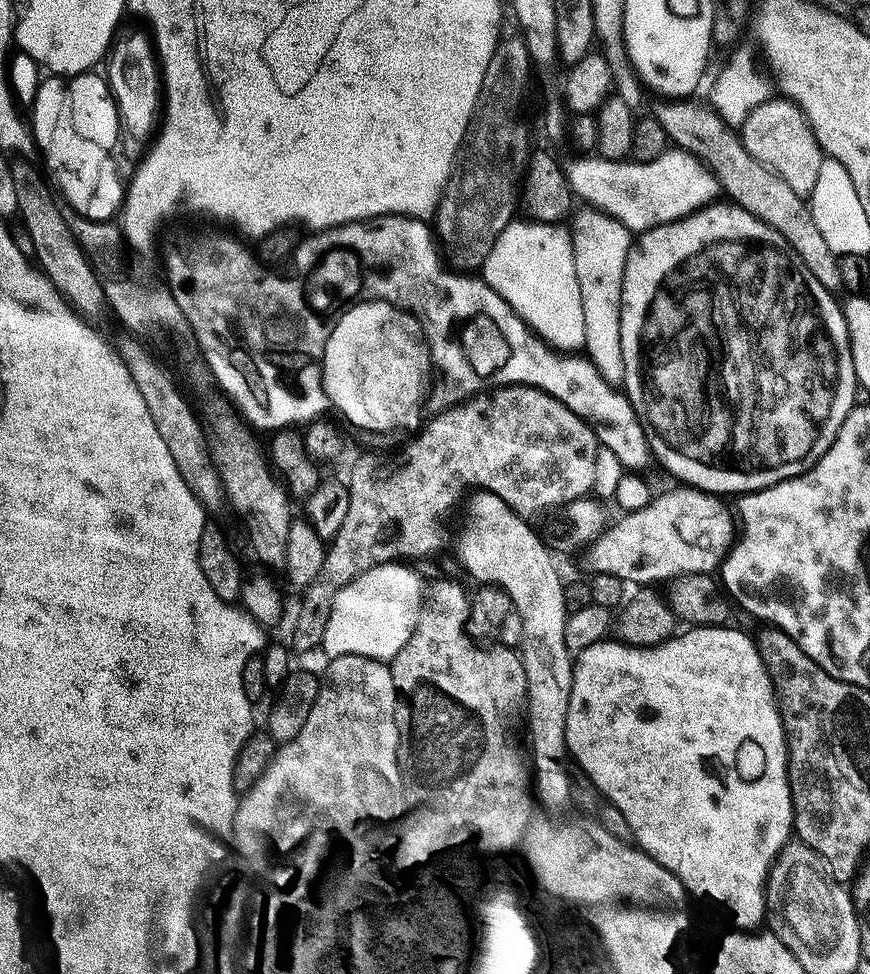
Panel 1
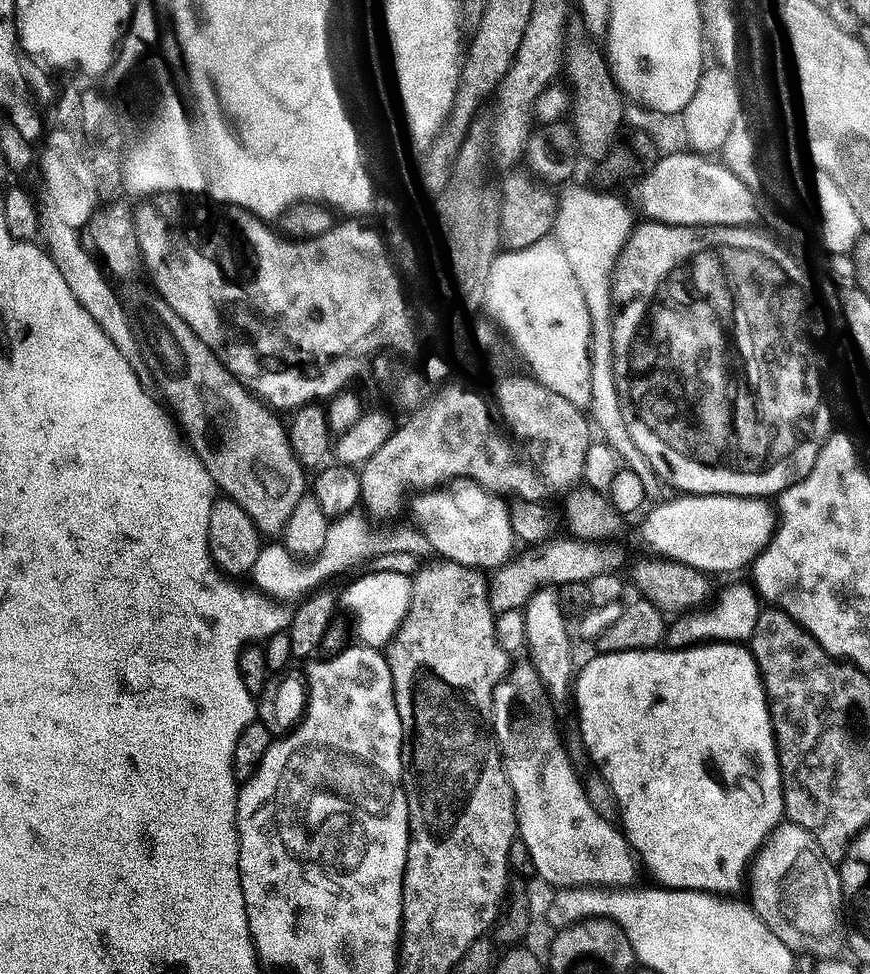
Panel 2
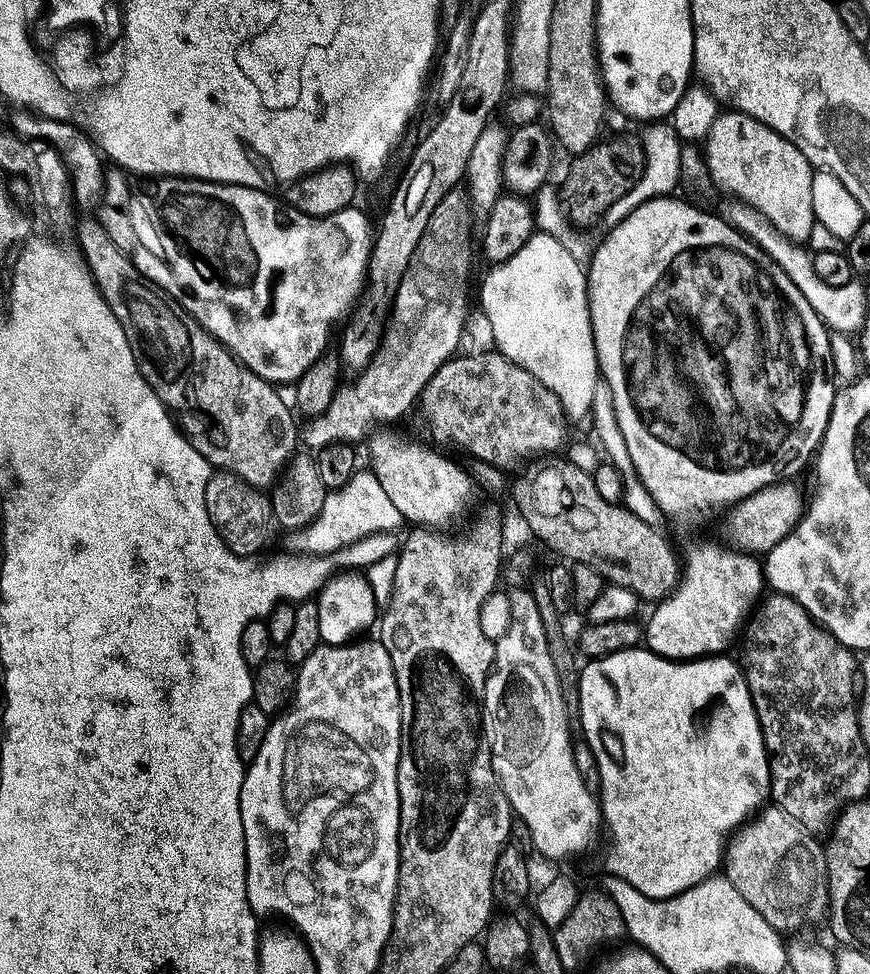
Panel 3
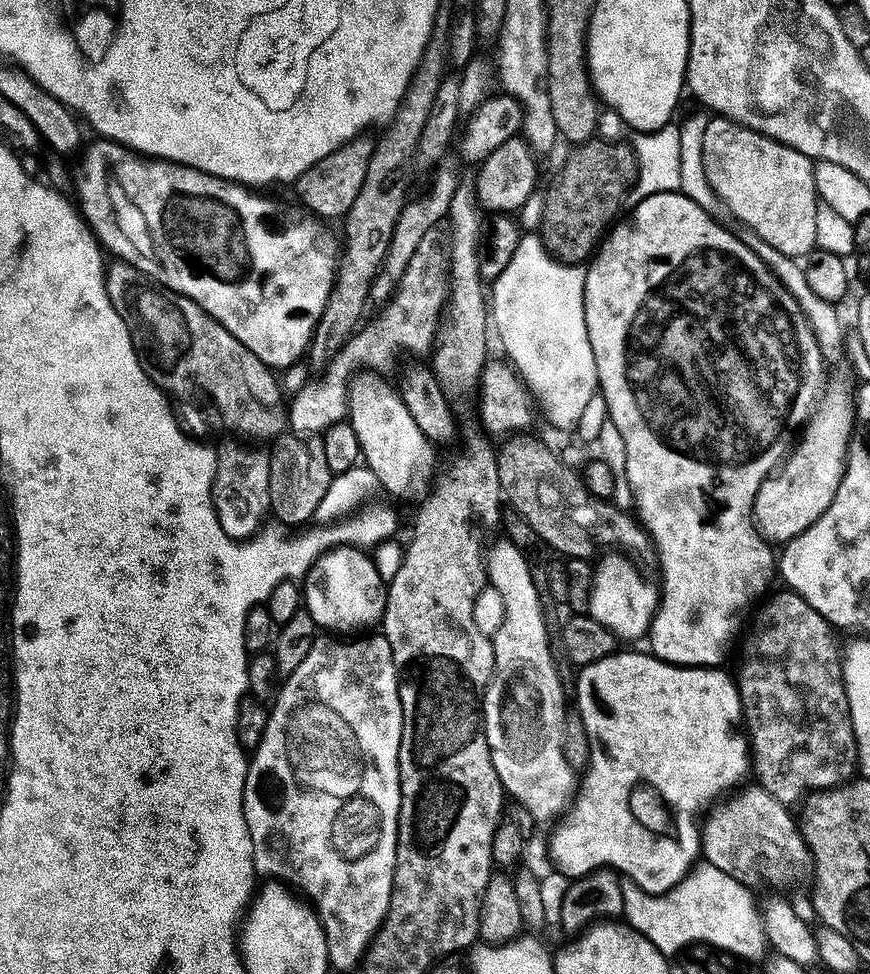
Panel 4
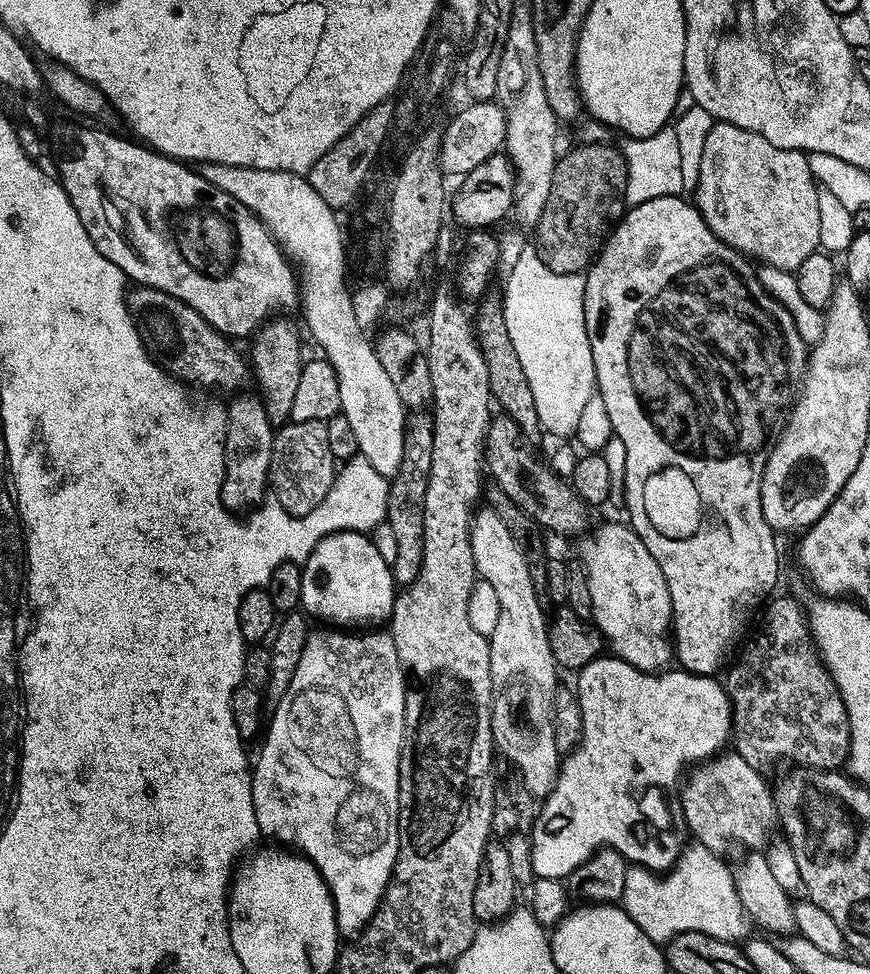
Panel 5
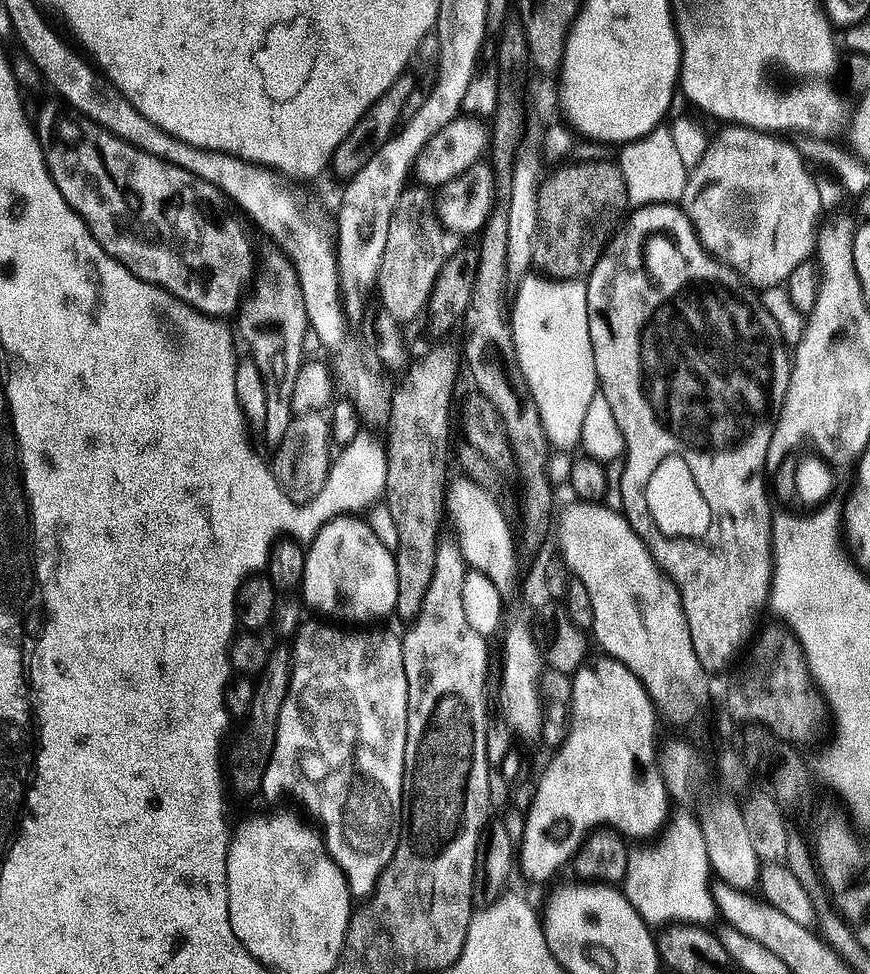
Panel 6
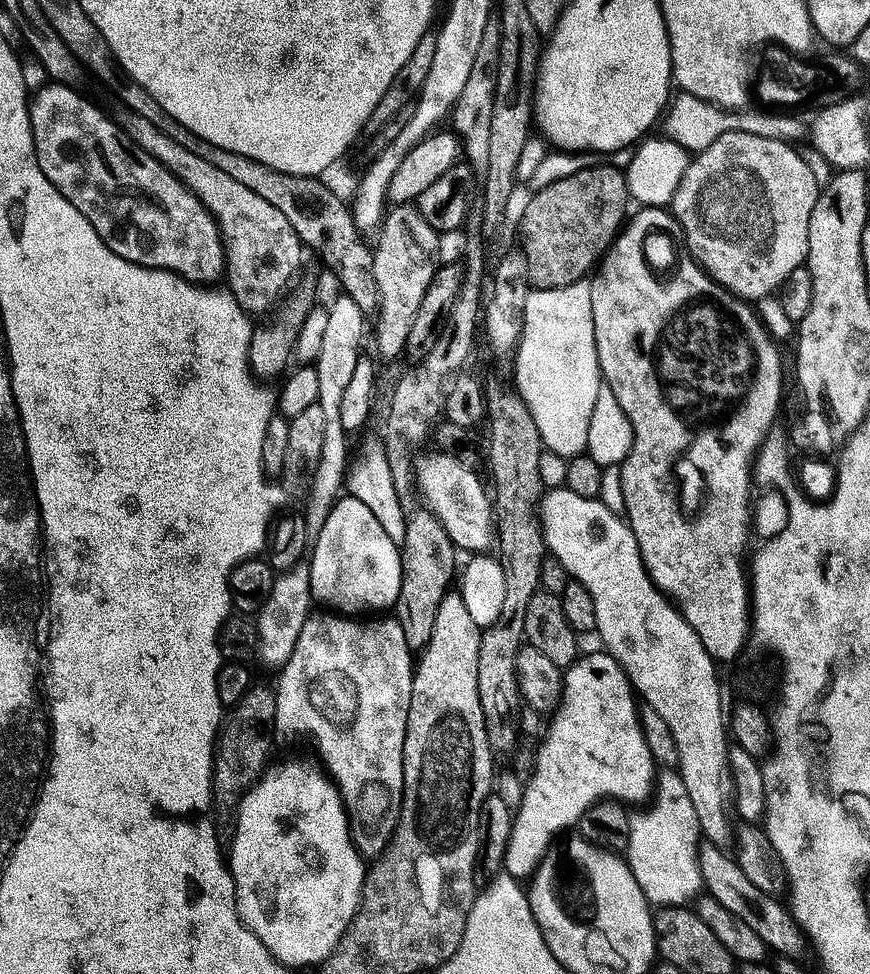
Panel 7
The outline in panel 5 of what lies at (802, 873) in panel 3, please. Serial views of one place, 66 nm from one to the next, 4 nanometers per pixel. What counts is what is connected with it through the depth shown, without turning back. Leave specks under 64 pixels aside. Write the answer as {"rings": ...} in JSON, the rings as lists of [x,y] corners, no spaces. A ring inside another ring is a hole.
{"rings":[[[724,752],[717,757],[711,758],[709,761],[704,761],[703,764],[699,764],[691,769],[689,773],[686,785],[681,789],[681,808],[684,814],[685,827],[687,831],[691,834],[691,837],[699,844],[702,844],[708,850],[713,852],[718,857],[727,857],[736,846],[741,845],[744,850],[762,850],[766,848],[768,840],[772,836],[773,830],[777,829],[779,825],[779,816],[777,814],[777,806],[775,793],[773,792],[771,783],[766,782],[767,777],[756,770],[741,755],[735,752]]]}

